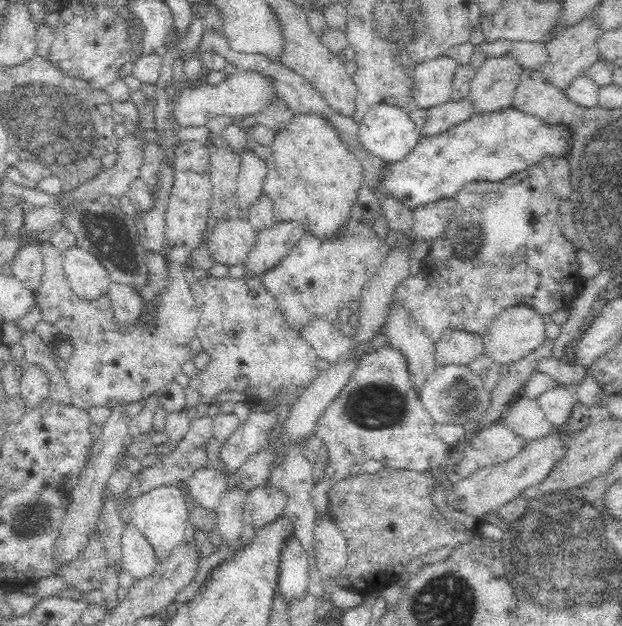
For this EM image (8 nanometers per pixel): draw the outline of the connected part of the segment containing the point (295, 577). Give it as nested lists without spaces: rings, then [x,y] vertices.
[[[295,535],[285,546],[278,575],[278,593],[291,604],[293,601],[301,601],[308,594],[310,564]]]

